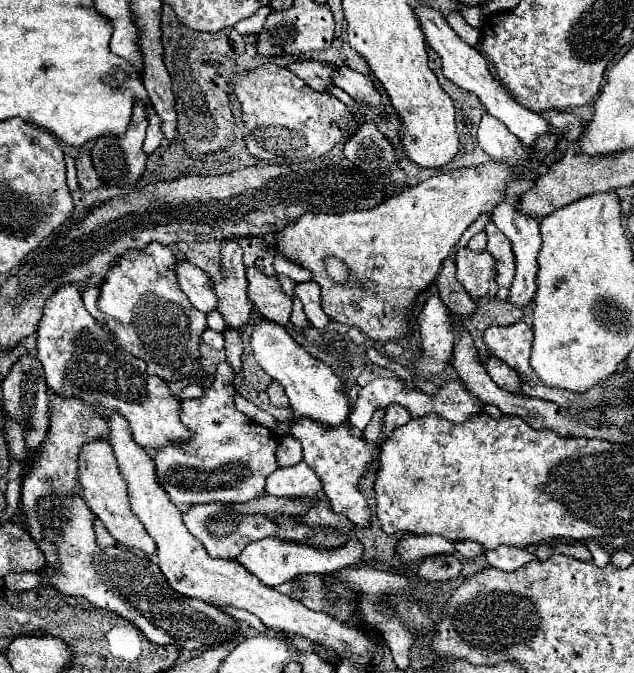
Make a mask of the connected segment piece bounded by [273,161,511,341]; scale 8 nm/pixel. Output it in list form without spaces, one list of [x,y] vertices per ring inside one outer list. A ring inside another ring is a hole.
[[[489,161],[481,167],[455,169],[449,173],[435,175],[427,181],[421,181],[415,187],[407,187],[403,193],[389,197],[381,205],[367,211],[345,211],[335,215],[315,215],[305,213],[295,221],[289,221],[287,227],[275,233],[275,251],[291,261],[297,261],[303,269],[311,271],[313,281],[321,287],[321,307],[323,311],[339,323],[355,325],[367,333],[373,341],[391,341],[409,335],[411,317],[419,293],[427,291],[443,267],[443,259],[449,257],[459,243],[463,231],[485,211],[491,211],[501,197],[511,175],[507,175],[507,165]],[[335,255],[349,267],[347,283],[333,283],[325,271],[325,257]]]

